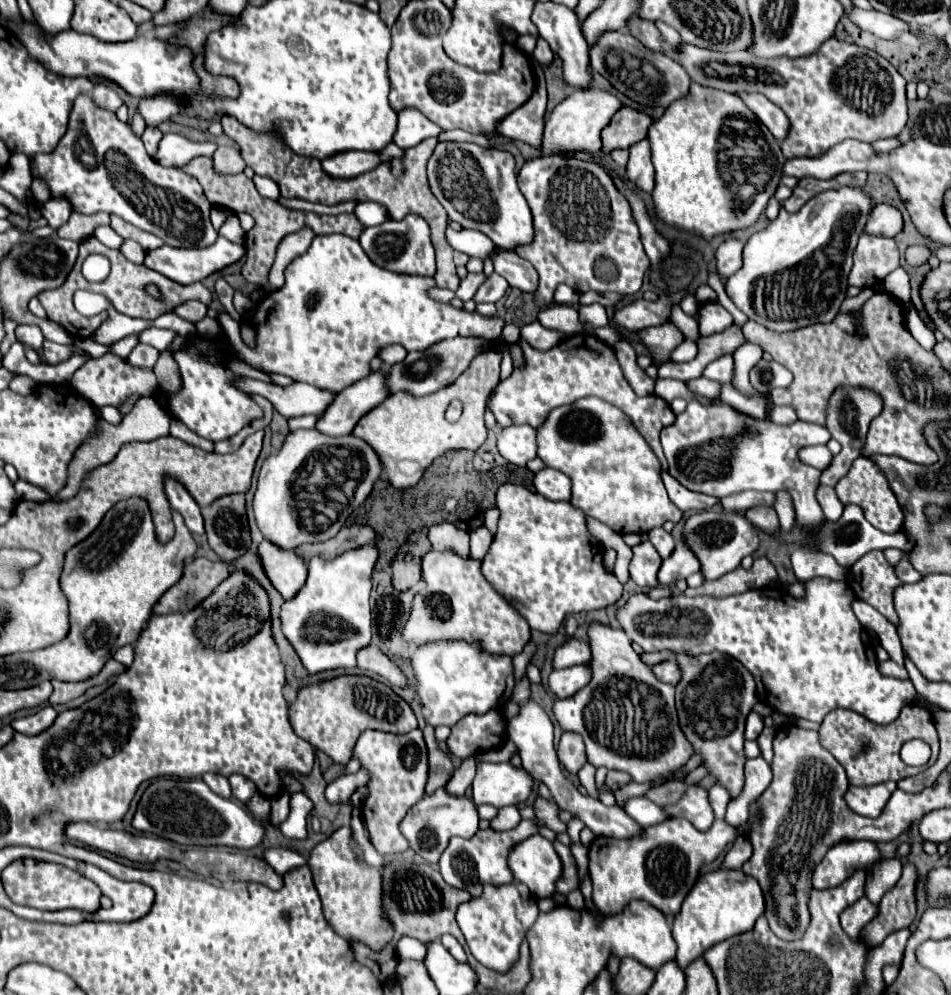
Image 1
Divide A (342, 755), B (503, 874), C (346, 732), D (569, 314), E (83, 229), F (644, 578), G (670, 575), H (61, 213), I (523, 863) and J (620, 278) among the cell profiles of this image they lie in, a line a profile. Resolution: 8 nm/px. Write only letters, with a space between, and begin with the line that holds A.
A C
B
D
E
F
G
H
I
J

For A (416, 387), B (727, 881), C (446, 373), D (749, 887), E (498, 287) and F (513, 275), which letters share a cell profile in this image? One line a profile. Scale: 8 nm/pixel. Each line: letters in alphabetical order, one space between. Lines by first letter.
A C
B D
E
F

